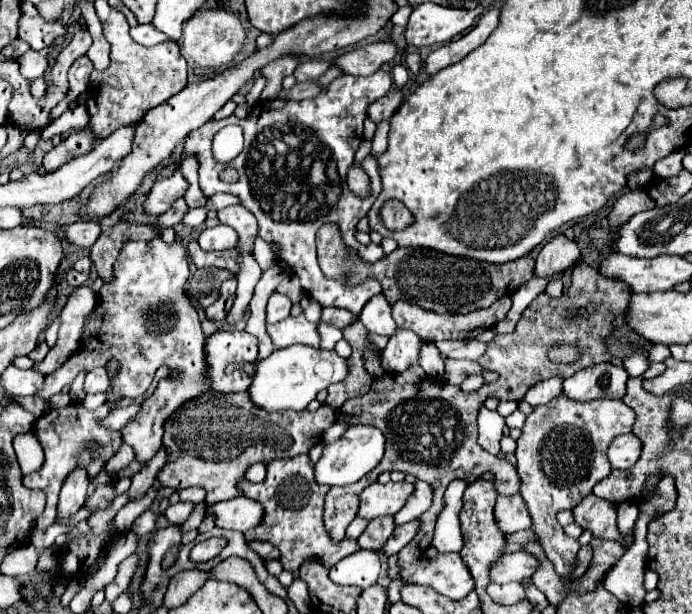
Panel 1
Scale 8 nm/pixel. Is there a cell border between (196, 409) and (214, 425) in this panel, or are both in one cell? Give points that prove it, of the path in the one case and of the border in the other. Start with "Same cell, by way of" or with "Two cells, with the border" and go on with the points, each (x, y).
Same cell, by way of (211, 410)

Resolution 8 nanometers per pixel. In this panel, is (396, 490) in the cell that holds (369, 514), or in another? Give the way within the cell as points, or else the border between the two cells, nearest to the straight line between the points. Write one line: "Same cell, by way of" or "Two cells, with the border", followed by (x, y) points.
Same cell, by way of (383, 502)

